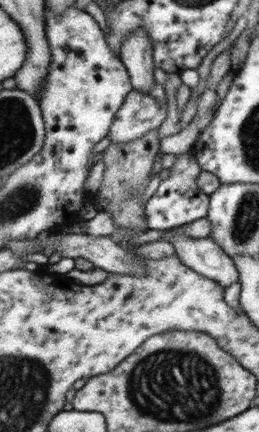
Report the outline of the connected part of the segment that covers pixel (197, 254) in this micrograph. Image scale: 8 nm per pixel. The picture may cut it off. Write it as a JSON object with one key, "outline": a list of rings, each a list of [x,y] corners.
{"outline":[[[182,226],[165,231],[163,239],[170,242],[175,254],[184,264],[200,275],[212,279],[223,289],[239,283],[238,270],[234,260],[222,249],[214,239],[209,237],[186,237]]]}

